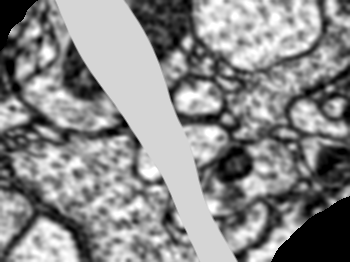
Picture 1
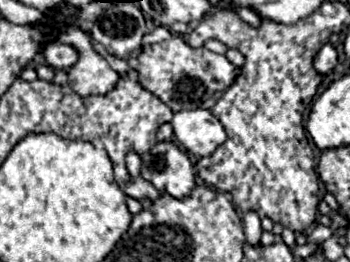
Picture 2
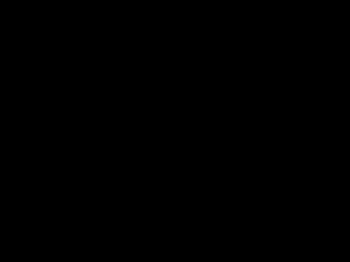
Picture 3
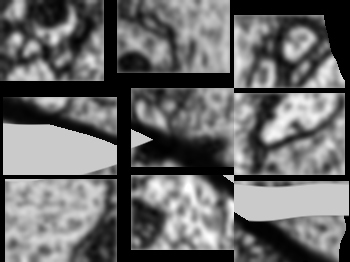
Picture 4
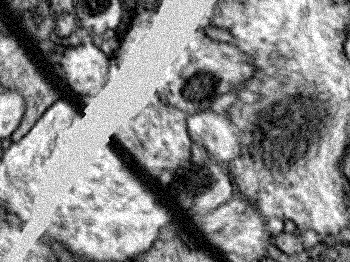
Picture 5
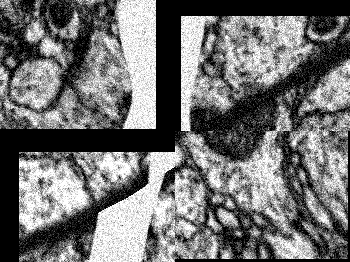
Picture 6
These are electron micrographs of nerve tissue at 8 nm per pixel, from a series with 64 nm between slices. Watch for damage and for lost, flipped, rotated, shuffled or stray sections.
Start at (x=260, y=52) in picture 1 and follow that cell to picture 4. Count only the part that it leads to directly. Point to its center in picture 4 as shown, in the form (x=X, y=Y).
(x=30, y=208)

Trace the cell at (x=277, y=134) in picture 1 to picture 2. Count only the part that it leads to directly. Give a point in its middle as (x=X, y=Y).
(x=119, y=66)

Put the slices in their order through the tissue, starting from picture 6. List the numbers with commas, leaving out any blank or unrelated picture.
6, 5, 4, 2, 1

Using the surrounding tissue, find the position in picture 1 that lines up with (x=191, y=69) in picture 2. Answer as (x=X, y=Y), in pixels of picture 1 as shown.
(x=247, y=181)

